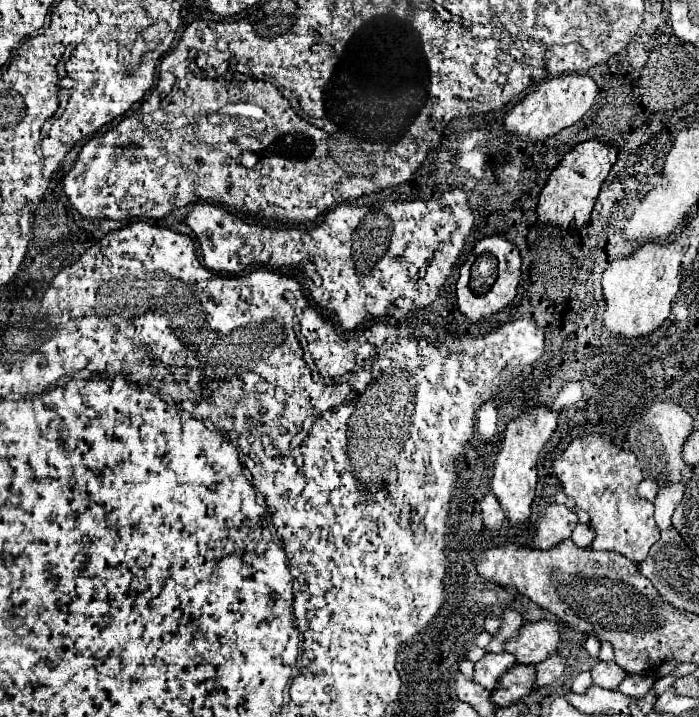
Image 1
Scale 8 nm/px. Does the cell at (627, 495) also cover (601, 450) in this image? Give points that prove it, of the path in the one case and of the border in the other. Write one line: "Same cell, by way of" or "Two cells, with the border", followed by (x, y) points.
Same cell, by way of (623, 470)

